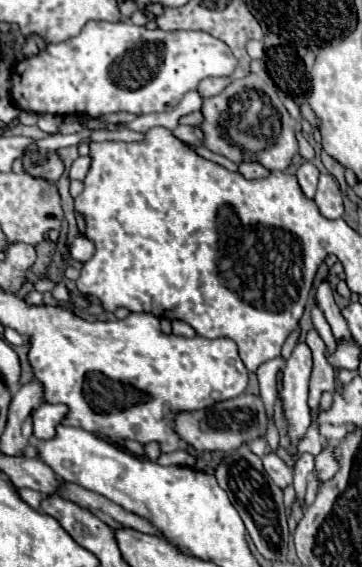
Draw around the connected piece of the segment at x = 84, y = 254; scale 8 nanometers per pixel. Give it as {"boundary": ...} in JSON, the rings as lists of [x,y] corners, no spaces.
{"boundary":[[[75,237],[75,241],[71,243],[71,247],[67,249],[67,253],[69,253],[69,257],[71,259],[75,259],[75,261],[87,261],[91,255],[93,255],[93,243],[87,239],[87,237]]]}

